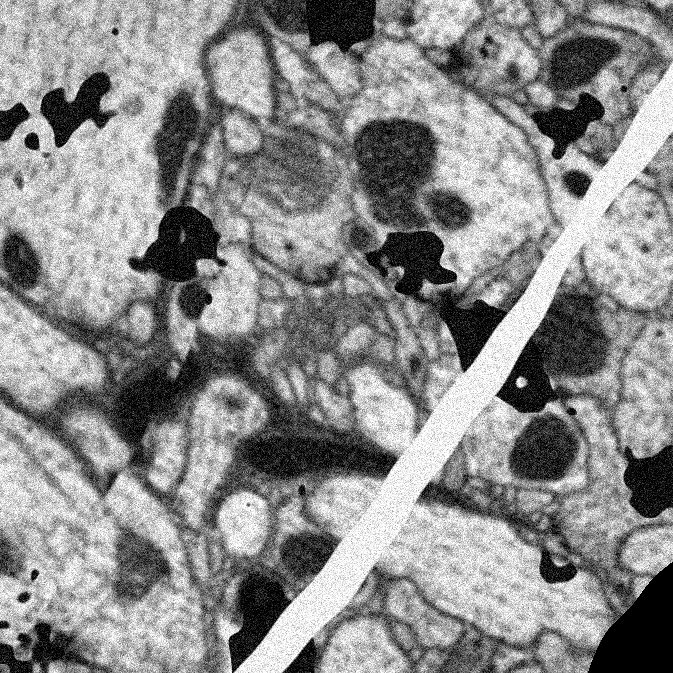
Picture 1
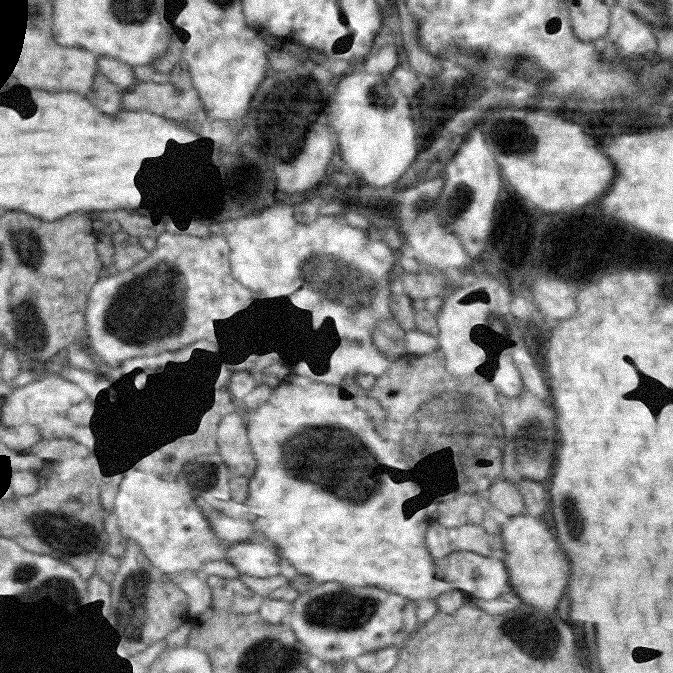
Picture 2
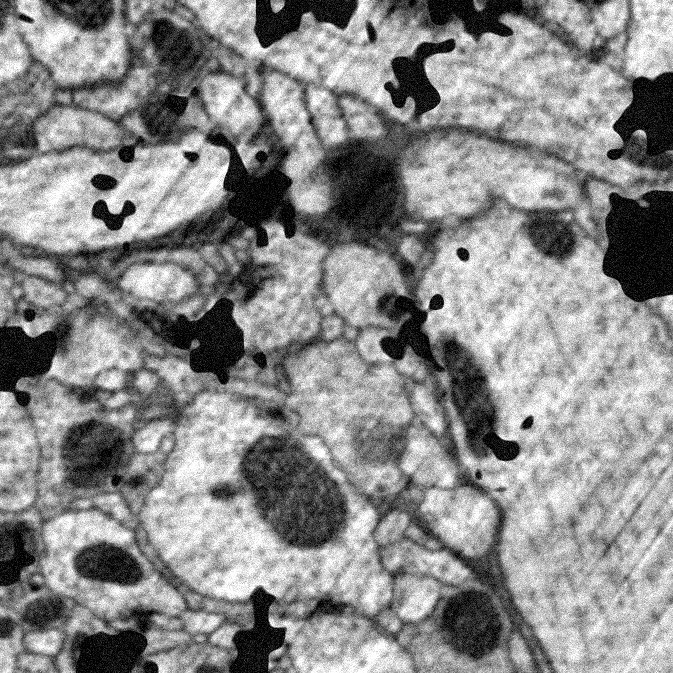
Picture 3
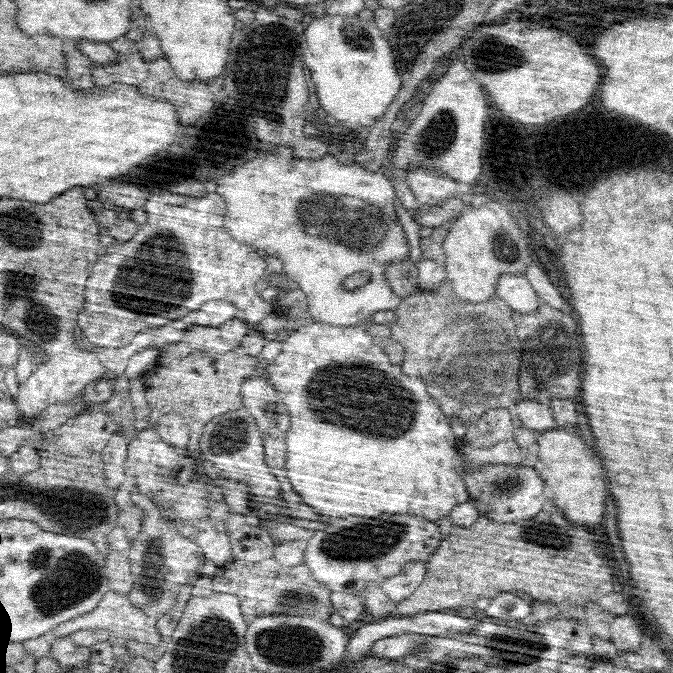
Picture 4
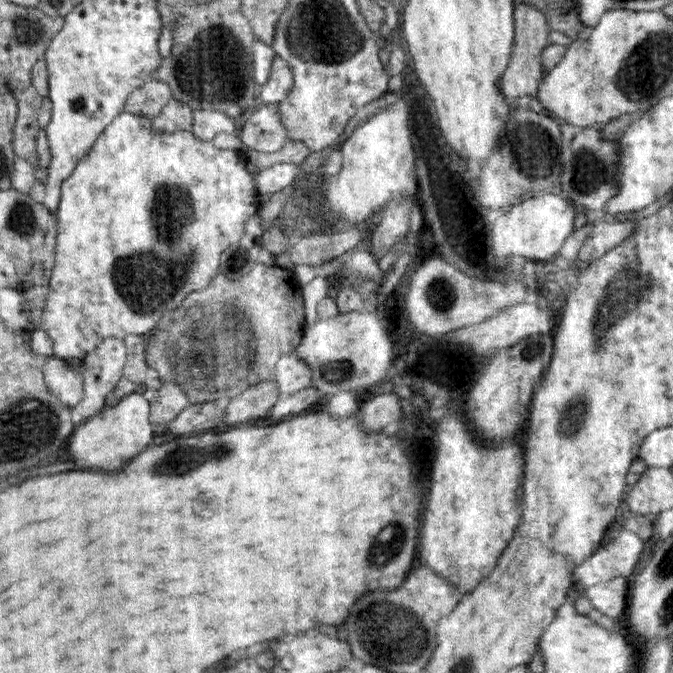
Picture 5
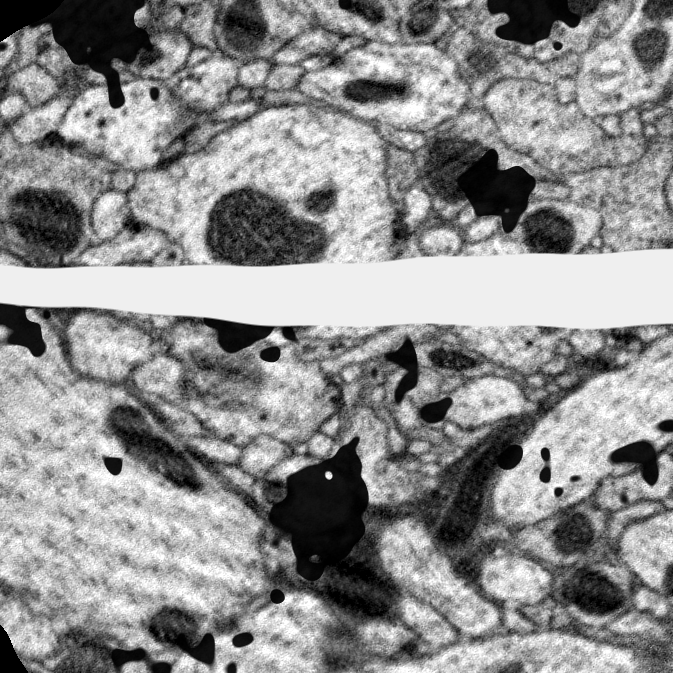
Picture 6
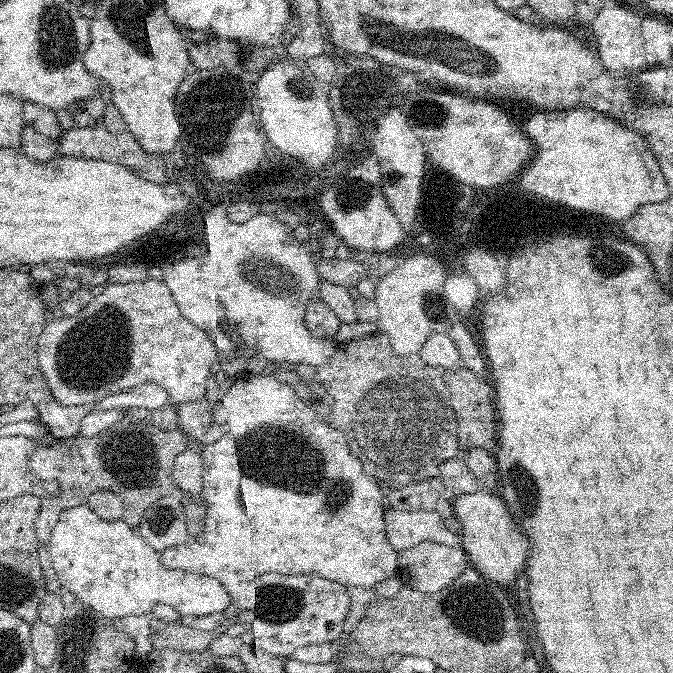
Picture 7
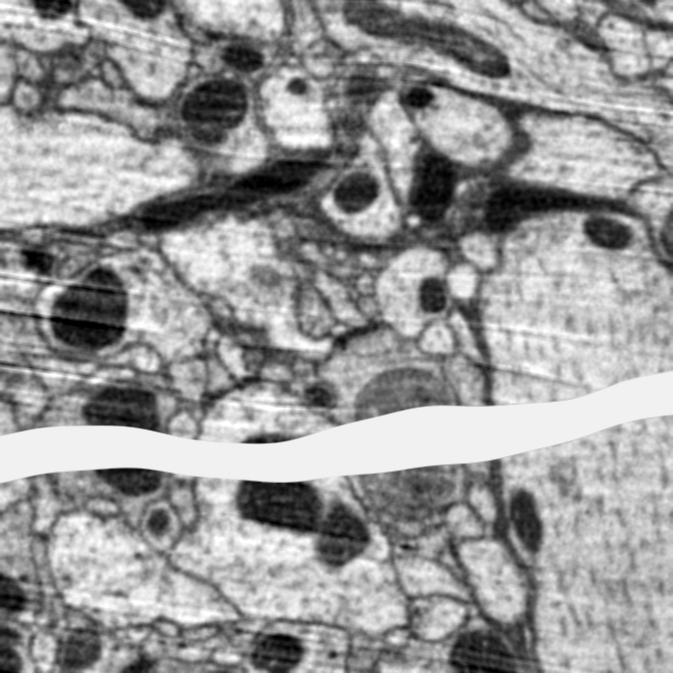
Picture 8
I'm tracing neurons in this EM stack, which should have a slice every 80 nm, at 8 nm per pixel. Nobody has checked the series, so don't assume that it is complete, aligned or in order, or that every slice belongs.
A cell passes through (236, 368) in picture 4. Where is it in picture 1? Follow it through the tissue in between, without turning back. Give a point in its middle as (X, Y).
(572, 334)

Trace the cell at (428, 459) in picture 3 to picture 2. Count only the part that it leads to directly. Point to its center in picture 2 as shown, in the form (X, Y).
(506, 497)

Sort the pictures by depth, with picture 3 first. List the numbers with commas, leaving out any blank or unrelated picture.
3, 6, 1, 5, 8, 7, 2, 4

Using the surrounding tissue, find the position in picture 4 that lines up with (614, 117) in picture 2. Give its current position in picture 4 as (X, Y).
(584, 17)

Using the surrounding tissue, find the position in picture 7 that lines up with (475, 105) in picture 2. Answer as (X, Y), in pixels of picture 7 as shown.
(399, 92)

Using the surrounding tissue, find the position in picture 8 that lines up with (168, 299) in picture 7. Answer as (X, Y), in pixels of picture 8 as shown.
(163, 266)

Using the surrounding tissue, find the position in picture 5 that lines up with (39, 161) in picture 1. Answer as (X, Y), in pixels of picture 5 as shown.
(298, 562)

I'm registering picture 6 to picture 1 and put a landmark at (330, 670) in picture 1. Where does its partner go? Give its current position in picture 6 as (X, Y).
(650, 573)

